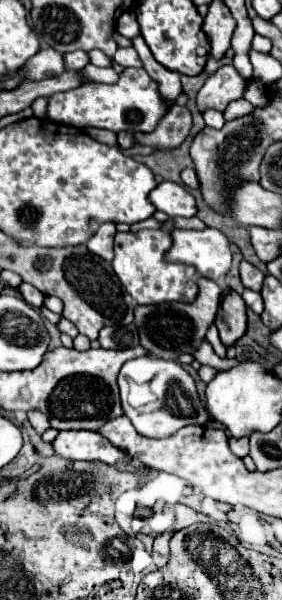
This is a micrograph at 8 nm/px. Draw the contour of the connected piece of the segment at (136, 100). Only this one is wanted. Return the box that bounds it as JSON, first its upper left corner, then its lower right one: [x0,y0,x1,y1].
[46,69,166,133]

